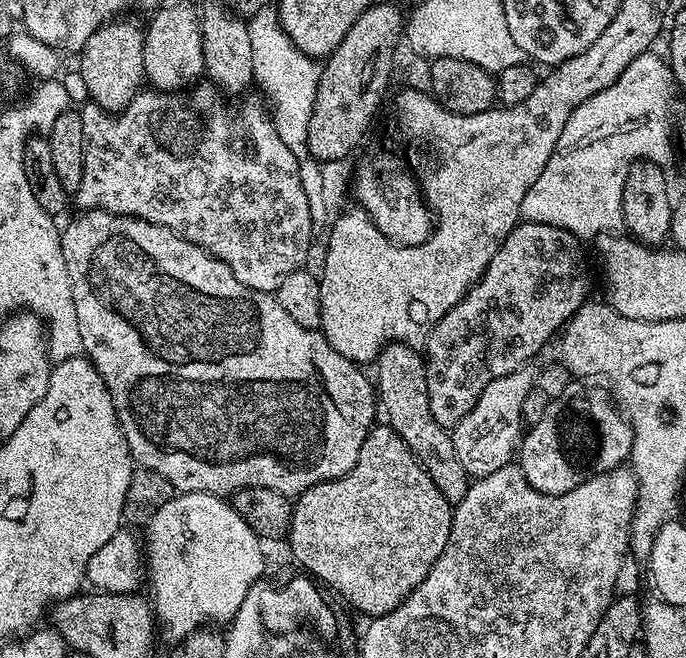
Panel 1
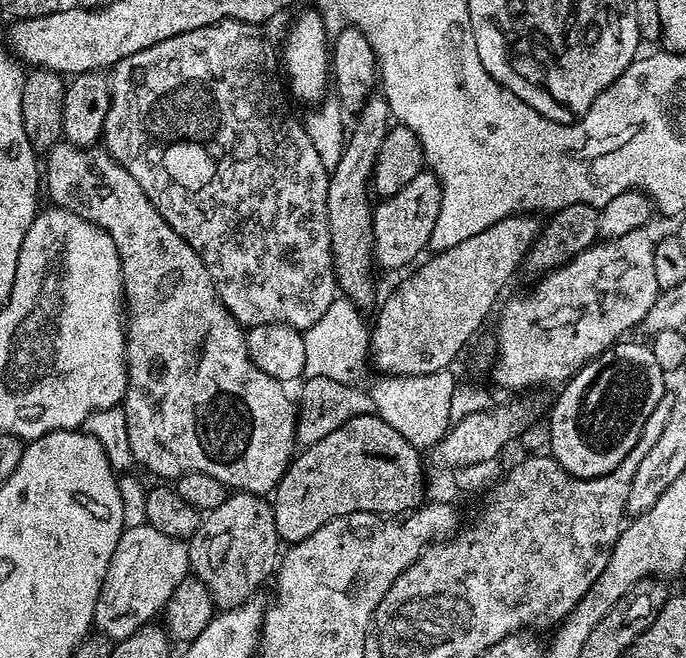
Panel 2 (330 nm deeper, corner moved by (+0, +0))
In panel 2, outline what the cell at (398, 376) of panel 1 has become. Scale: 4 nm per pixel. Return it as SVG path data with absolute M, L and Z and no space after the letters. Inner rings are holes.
M383 94L369 96L367 102L360 107L359 112L355 113L354 120L356 120L356 125L353 128L351 126L350 131L347 133L341 161L338 162L338 166L335 166L330 171L328 193L326 194L326 214L328 215L328 229L330 230L332 268L336 272L336 287L343 295L345 292L349 296L347 299L353 305L356 305L370 303L372 295L376 292L376 284L372 281L372 268L374 269L374 257L372 254L372 209L374 207L374 200L370 195L370 185L374 162L378 158L378 146L382 146L382 138L386 138L390 127L387 98Z

